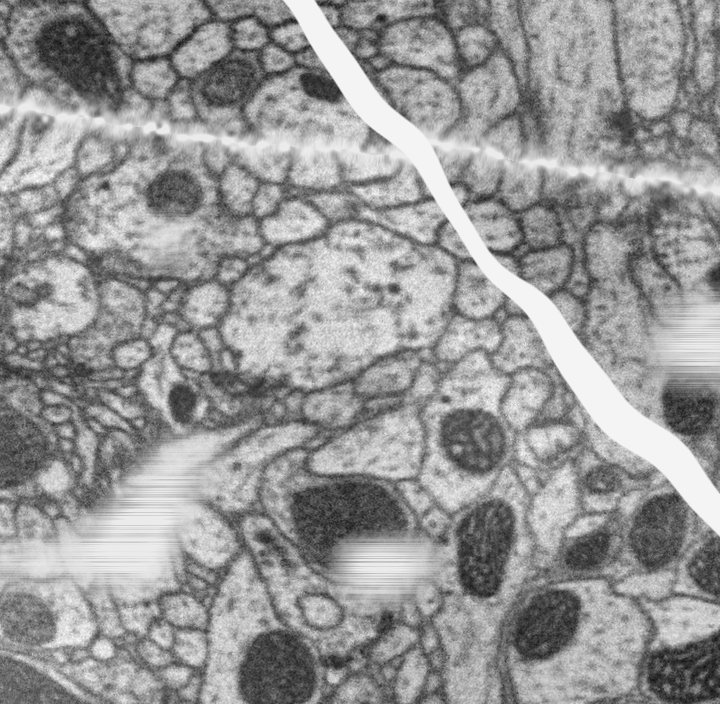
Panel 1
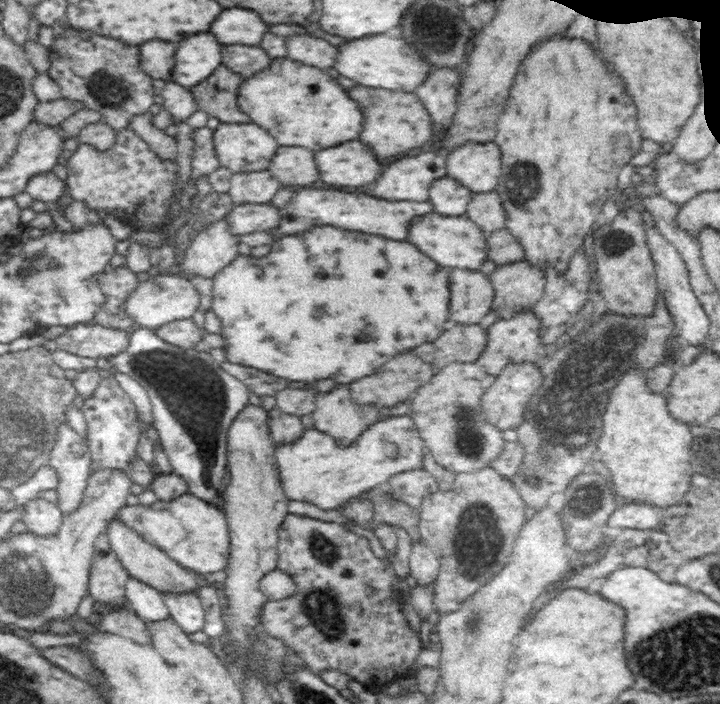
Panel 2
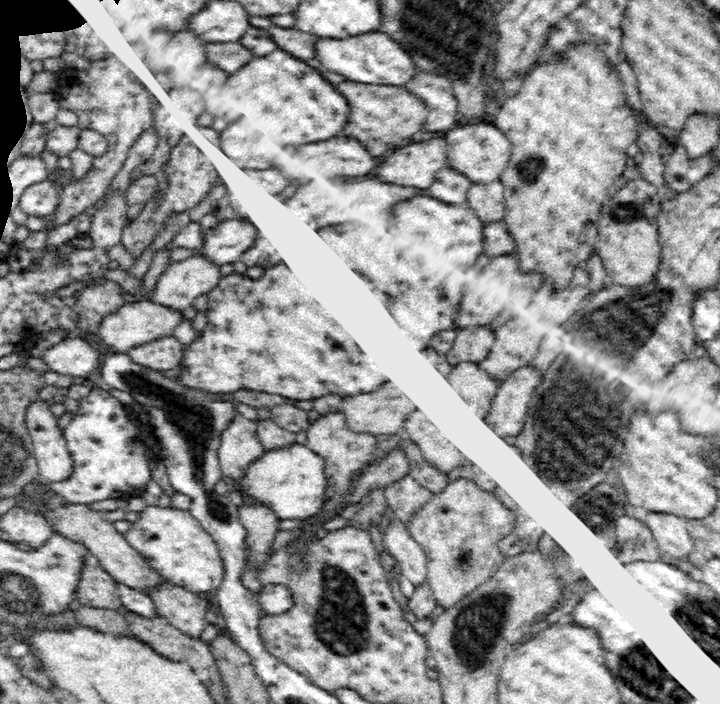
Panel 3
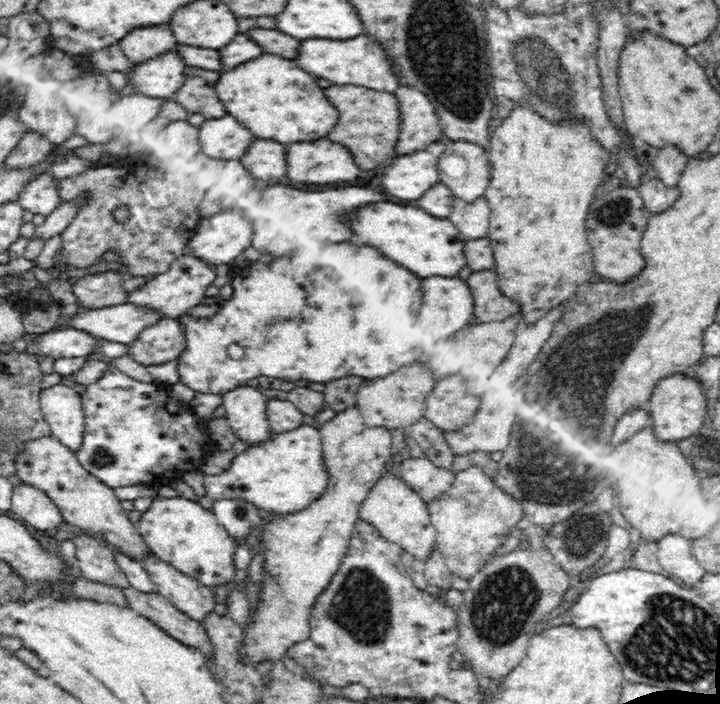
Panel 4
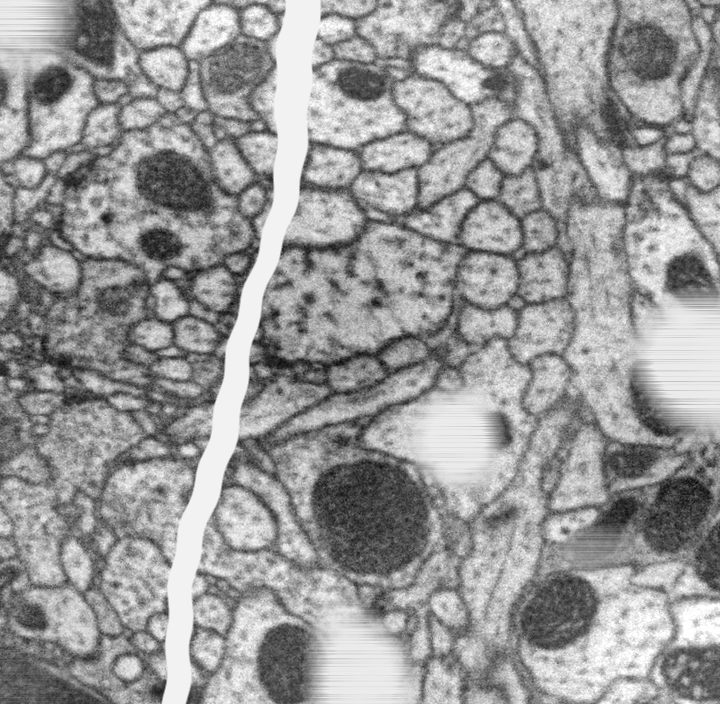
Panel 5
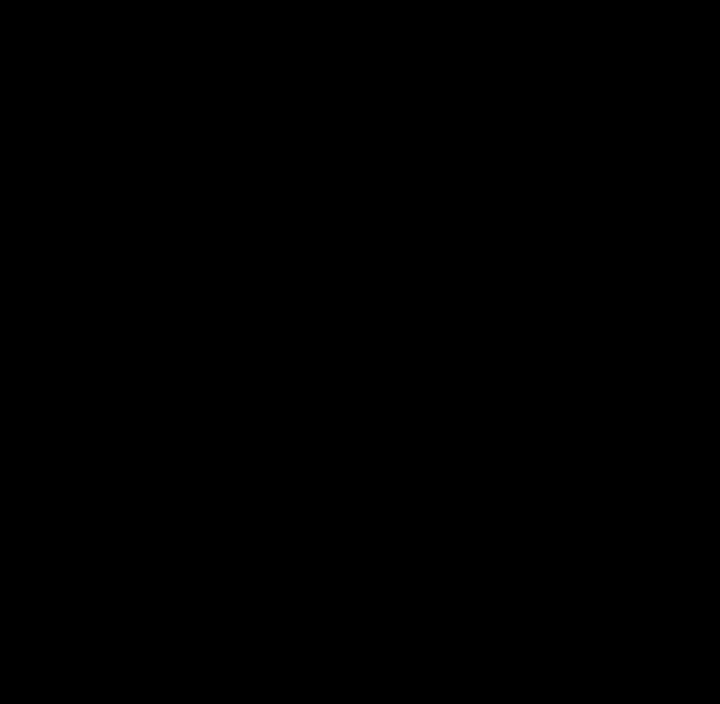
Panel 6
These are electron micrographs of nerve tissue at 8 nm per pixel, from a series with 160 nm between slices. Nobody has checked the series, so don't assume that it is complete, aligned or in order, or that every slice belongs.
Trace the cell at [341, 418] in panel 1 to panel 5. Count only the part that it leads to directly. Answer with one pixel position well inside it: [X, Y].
[363, 371]

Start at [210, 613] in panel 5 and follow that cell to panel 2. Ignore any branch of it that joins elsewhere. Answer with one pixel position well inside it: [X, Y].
[152, 566]

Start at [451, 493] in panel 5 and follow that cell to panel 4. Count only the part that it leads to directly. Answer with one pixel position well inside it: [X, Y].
[448, 406]

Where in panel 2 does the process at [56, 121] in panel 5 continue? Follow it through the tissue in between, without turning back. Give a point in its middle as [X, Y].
[40, 148]

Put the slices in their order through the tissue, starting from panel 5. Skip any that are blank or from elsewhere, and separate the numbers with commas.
5, 1, 2, 3, 4

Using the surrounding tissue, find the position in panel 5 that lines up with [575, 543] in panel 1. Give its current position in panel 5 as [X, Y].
[586, 536]

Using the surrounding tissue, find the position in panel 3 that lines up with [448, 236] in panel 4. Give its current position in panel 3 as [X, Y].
[459, 226]

